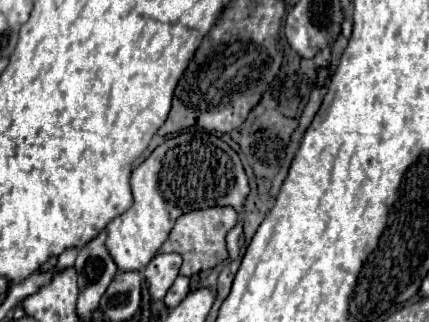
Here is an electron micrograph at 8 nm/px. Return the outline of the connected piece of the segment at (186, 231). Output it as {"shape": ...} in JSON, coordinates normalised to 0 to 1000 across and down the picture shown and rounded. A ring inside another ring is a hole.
{"shape":[[[476,646],[476,652],[448,652],[429,671],[420,671],[392,733],[392,745],[373,764],[373,789],[378,783],[410,783],[424,795],[424,826],[420,826],[420,851],[424,857],[452,857],[471,839],[490,839],[503,820],[531,807],[531,776],[527,776],[527,727],[531,714],[541,714],[555,696],[555,658],[541,646]]]}

